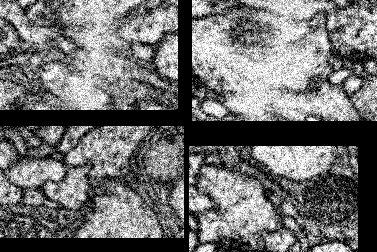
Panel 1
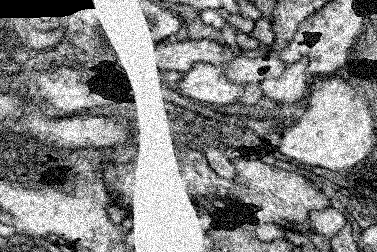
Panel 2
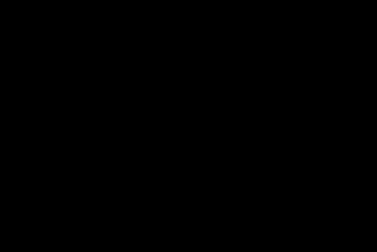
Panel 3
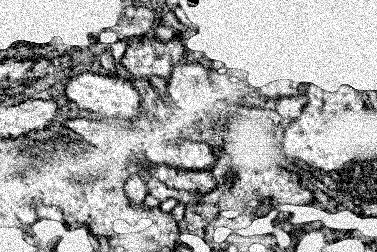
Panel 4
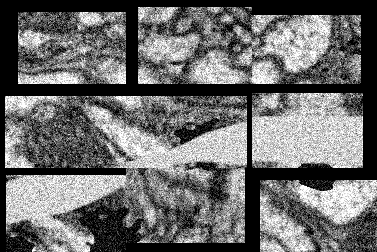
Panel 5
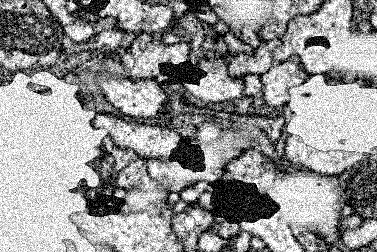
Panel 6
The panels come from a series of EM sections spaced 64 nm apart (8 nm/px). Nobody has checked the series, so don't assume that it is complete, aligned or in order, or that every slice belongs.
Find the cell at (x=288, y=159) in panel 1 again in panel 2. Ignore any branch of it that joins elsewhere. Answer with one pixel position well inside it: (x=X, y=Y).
(x=336, y=132)

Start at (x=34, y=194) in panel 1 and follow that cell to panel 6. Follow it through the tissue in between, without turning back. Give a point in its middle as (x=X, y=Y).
(x=253, y=84)

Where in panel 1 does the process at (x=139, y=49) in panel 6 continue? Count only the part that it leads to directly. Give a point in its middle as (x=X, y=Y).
(x=165, y=19)

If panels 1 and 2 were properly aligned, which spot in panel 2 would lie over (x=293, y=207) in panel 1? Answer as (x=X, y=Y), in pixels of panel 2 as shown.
(x=335, y=192)

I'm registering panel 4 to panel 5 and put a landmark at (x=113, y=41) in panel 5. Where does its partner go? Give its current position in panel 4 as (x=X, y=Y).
(x=90, y=56)

